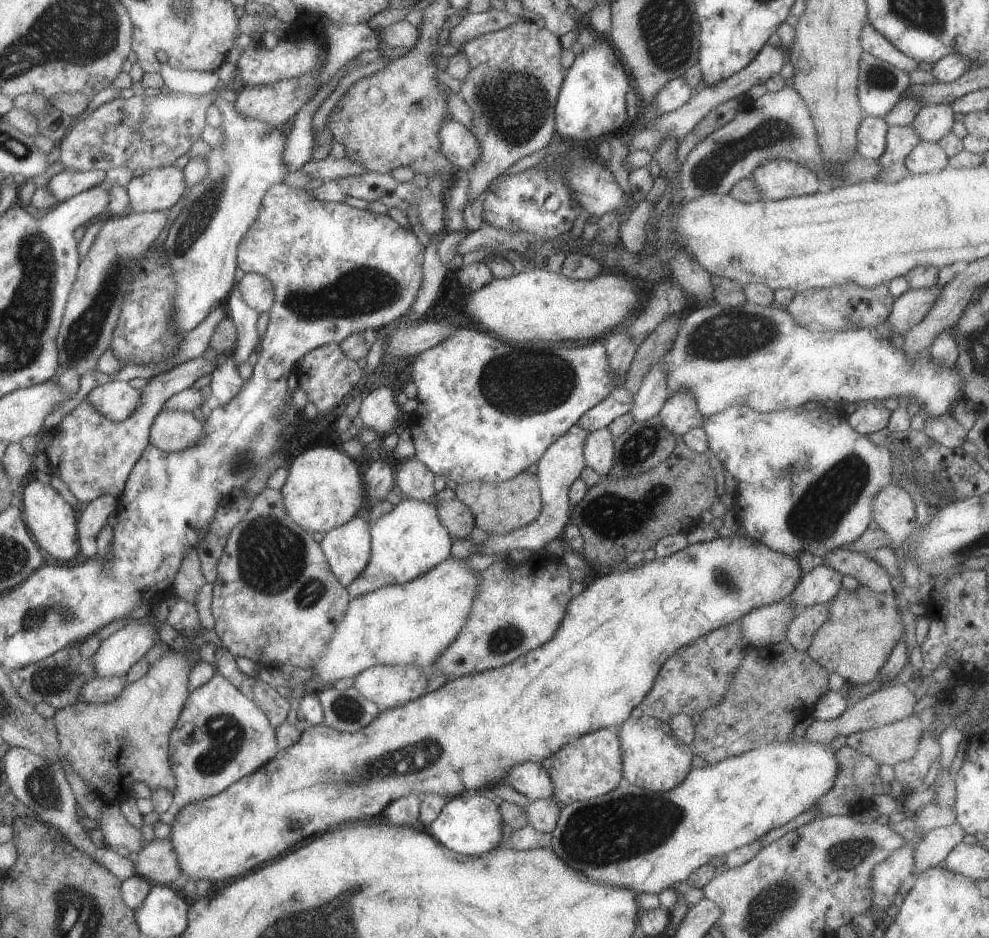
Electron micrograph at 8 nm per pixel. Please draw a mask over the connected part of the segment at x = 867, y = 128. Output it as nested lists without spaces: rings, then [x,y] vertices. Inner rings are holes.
[[[865,116],[858,126],[856,140],[858,140],[857,152],[871,160],[879,160],[887,146],[887,131],[889,125],[883,118]]]

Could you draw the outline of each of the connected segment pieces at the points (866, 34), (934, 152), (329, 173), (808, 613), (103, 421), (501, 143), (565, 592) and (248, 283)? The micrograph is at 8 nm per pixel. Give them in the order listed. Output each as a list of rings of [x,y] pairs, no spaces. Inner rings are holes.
[[[867,23],[860,34],[860,45],[863,52],[872,54],[875,58],[886,62],[895,68],[911,73],[919,68],[919,63],[903,54],[894,44],[891,44],[872,24]]]
[[[921,141],[906,156],[905,166],[909,173],[940,172],[949,166],[948,160],[949,157],[942,151],[938,143]]]
[[[331,154],[324,160],[310,160],[302,166],[301,170],[304,174],[308,174],[310,178],[321,178],[323,181],[338,180],[348,176],[360,176],[368,172],[358,162],[352,162],[347,157],[335,158]]]
[[[829,603],[816,604],[801,609],[796,618],[788,624],[787,640],[800,652],[807,652],[814,634],[828,620]]]
[[[202,356],[188,360],[188,362],[179,364],[166,372],[162,372],[162,374],[158,374],[158,376],[154,376],[141,390],[142,400],[138,404],[138,410],[134,410],[132,416],[122,422],[106,419],[106,416],[102,416],[98,410],[94,410],[90,406],[88,400],[82,400],[72,412],[68,412],[62,418],[60,425],[54,431],[51,431],[52,442],[48,444],[45,450],[49,460],[50,469],[48,471],[50,474],[58,476],[80,502],[90,503],[92,500],[102,496],[118,497],[120,492],[125,490],[126,480],[128,480],[132,468],[134,468],[140,456],[149,446],[150,430],[155,417],[162,411],[162,404],[170,396],[190,388],[202,376],[211,375],[214,368],[216,368],[216,361],[216,359],[212,361]]]
[[[523,18],[507,28],[472,38],[461,45],[460,50],[466,54],[470,72],[463,79],[459,94],[474,112],[474,122],[470,132],[480,142],[480,160],[469,174],[468,205],[488,189],[494,178],[501,176],[518,160],[540,151],[550,145],[554,132],[555,107],[566,78],[567,70],[560,64],[562,46],[558,37],[550,30],[538,26]]]
[[[544,551],[532,553],[530,560],[522,565],[513,563],[508,558],[495,561],[486,570],[478,572],[478,578],[480,590],[472,602],[464,628],[458,632],[454,642],[442,652],[442,656],[434,664],[434,671],[441,670],[448,681],[501,668],[516,660],[518,656],[528,654],[546,644],[558,630],[558,624],[562,622],[562,616],[566,614],[566,608],[573,598],[570,592],[572,580],[568,566],[562,558]]]
[[[246,273],[236,284],[242,300],[259,314],[269,312],[274,305],[274,288],[266,276],[258,273]]]

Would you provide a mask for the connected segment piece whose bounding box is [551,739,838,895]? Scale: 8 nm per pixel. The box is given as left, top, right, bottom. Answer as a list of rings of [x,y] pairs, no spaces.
[[[793,739],[773,741],[739,756],[730,757],[714,765],[694,768],[685,781],[670,792],[654,792],[638,788],[625,780],[615,790],[592,799],[565,805],[560,810],[557,826],[552,832],[551,848],[582,872],[592,882],[628,888],[636,894],[658,895],[707,864],[716,856],[758,841],[771,830],[776,830],[826,796],[838,776],[838,758],[831,744]]]

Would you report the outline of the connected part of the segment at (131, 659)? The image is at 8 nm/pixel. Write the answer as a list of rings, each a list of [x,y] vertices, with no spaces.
[[[130,618],[122,630],[106,636],[93,655],[96,677],[127,675],[128,670],[154,648],[159,639],[157,623],[164,624],[156,619],[152,624],[142,624]]]

